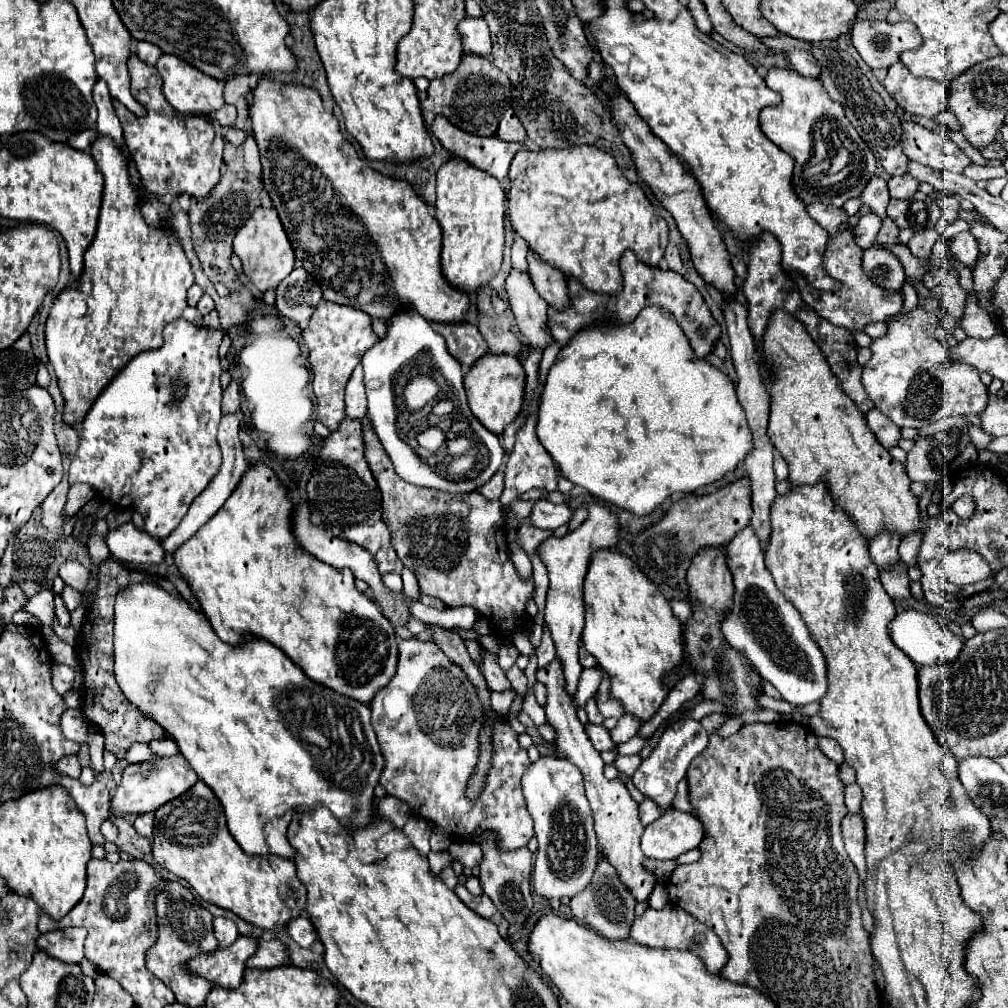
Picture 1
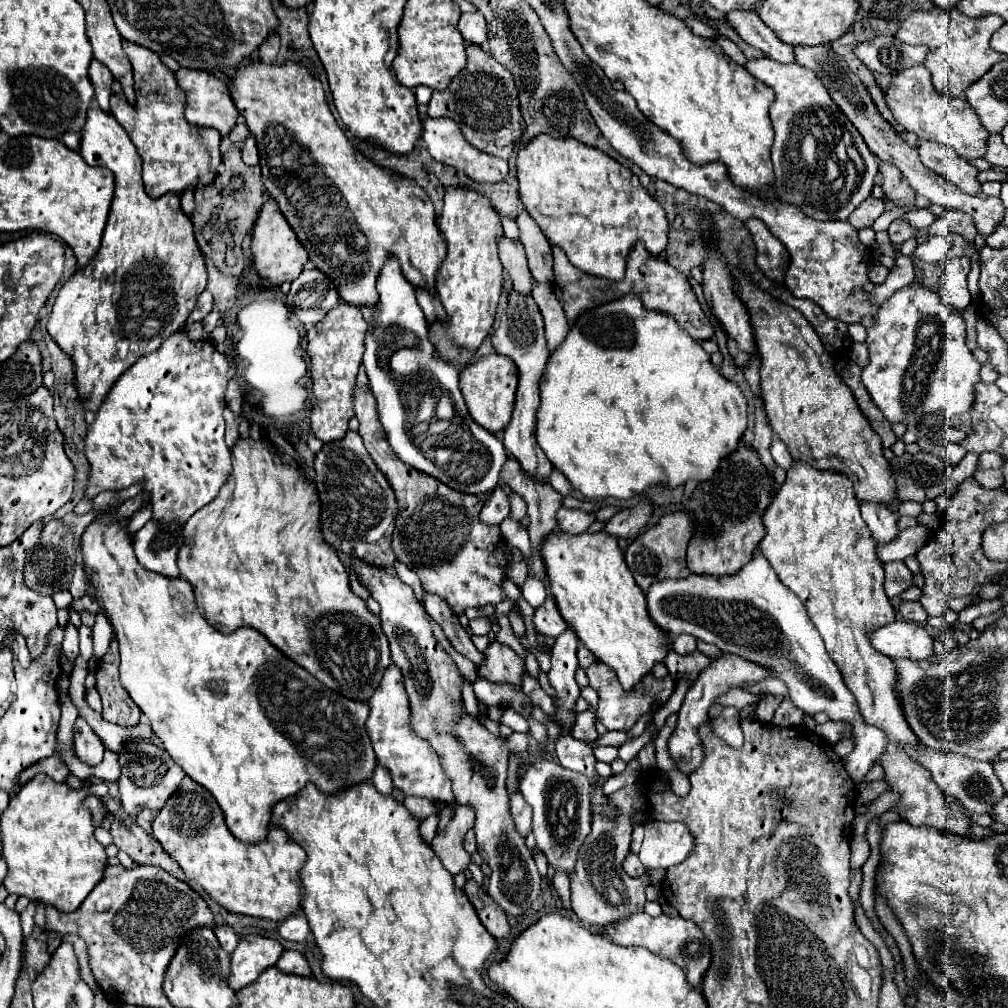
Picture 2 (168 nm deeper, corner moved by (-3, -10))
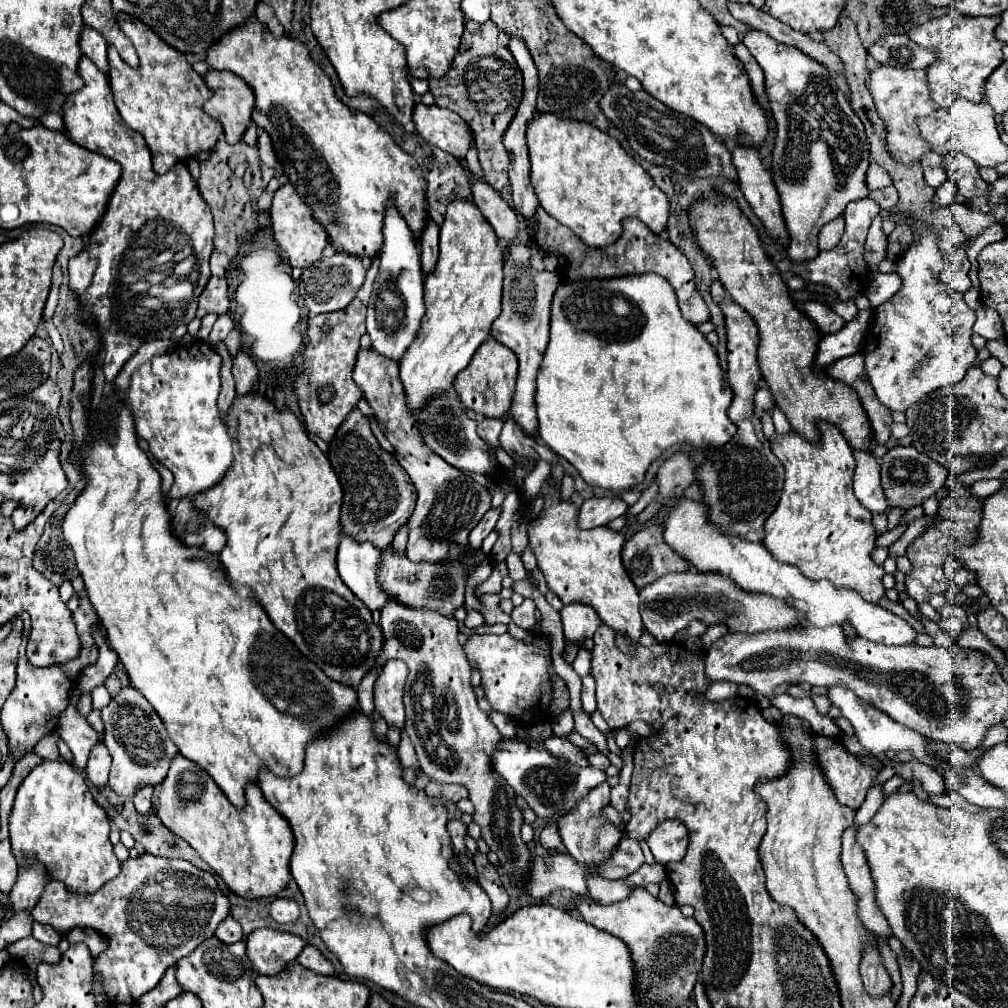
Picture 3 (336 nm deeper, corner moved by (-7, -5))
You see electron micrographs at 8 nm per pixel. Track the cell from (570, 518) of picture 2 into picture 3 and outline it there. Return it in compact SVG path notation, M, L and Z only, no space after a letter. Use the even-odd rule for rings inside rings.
M594 497L580 505L578 523L582 529L594 529L626 515L626 511L628 505L620 497L598 497L598 499Z

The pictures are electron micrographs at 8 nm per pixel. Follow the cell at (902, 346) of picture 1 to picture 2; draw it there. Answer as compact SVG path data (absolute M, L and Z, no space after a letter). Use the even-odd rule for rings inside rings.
M906 286L890 296L876 314L876 326L866 338L870 364L862 370L862 382L872 402L882 410L890 424L918 426L926 416L942 412L944 416L966 414L974 404L974 388L980 382L980 362L966 348L966 326L958 310L942 304L942 300L924 286Z

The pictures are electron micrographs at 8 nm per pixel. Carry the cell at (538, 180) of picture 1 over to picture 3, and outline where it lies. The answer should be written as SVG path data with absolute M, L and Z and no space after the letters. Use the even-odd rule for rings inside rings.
M542 113L528 123L526 141L532 163L532 187L540 205L556 221L572 229L586 245L612 245L620 237L626 217L638 217L656 235L666 227L666 195L616 137L586 121L570 121Z

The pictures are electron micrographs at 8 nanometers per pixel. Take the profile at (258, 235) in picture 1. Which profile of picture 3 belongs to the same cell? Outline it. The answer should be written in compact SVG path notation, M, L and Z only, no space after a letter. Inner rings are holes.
M292 183L282 185L274 193L272 229L274 229L274 241L278 243L280 249L284 249L284 257L288 259L288 263L292 267L310 267L314 261L318 261L322 257L322 251L328 245L322 225L310 215L310 207L306 207L306 203L302 203L302 195L298 195L298 191Z

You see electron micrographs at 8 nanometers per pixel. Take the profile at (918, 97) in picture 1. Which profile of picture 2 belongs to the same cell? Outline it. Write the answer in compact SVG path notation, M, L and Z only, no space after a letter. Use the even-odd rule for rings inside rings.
M914 66L898 72L890 80L890 92L886 92L886 104L892 110L894 118L904 126L904 130L914 132L918 138L940 142L948 148L954 148L958 156L966 160L982 158L986 152L986 132L982 130L976 112L962 98L950 98L934 90L934 82L930 80L930 72L926 68Z

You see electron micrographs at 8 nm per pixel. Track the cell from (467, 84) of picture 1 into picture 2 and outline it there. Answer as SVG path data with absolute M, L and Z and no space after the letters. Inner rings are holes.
M470 44L466 46L466 54L468 62L464 70L450 82L446 90L432 94L432 100L428 104L428 116L452 118L474 148L486 154L494 154L498 158L510 158L522 142L524 134L514 78L494 58L486 56L482 48Z

